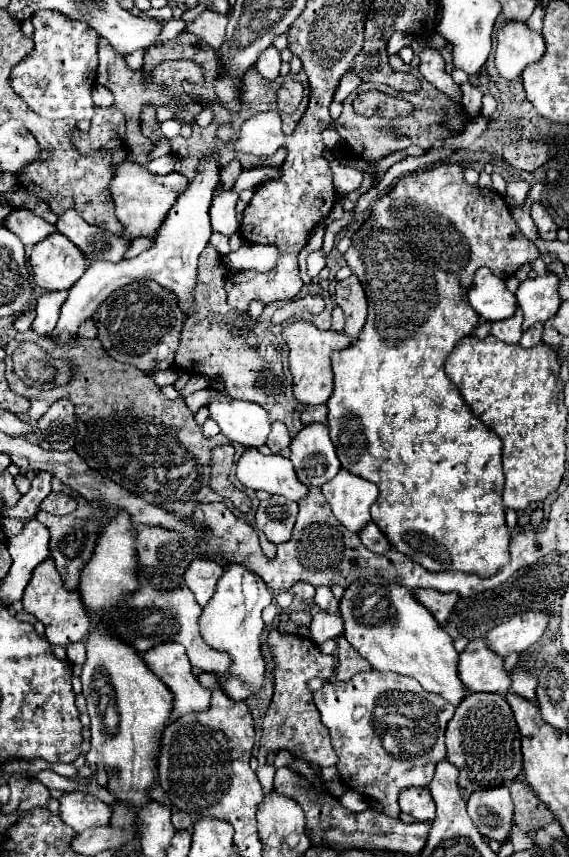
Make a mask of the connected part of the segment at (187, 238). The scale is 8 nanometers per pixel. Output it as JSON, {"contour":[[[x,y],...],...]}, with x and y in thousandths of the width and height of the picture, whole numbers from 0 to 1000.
{"contour":[[[380,179],[348,188],[344,207],[330,214],[323,225],[316,225],[316,230],[295,246],[295,253],[288,256],[288,263],[281,263],[281,270],[274,270],[274,277],[271,277],[271,284],[264,291],[257,291],[253,295],[246,295],[236,302],[211,305],[211,307],[193,307],[193,305],[162,305],[158,307],[158,312],[141,323],[141,328],[134,328],[134,333],[123,337],[116,354],[109,356],[102,379],[91,389],[95,398],[116,400],[120,396],[127,396],[134,391],[141,377],[158,372],[165,368],[165,363],[172,361],[172,356],[186,347],[193,347],[193,342],[200,337],[211,337],[225,330],[250,328],[250,326],[271,326],[285,335],[306,340],[306,344],[313,347],[313,356],[323,365],[330,365],[341,358],[337,342],[341,342],[341,333],[344,333],[348,298],[359,293],[359,288],[366,286],[366,279],[373,274],[366,244],[369,244],[369,237],[376,230],[376,221],[387,214],[387,197],[390,197],[390,193],[387,193]]]}

